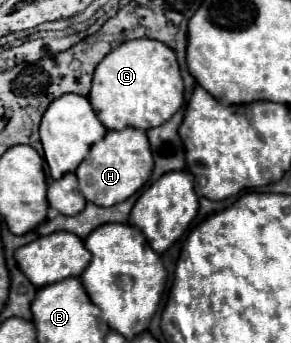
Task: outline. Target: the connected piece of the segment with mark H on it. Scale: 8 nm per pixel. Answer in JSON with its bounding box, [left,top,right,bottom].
[76,127,154,207]

